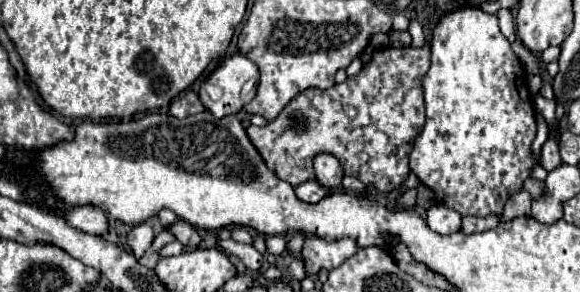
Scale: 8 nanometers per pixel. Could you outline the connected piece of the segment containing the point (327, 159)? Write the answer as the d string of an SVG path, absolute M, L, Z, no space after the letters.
M317 154L313 160L315 166L315 176L317 182L325 188L339 188L341 186L341 178L343 178L343 170L339 160L333 154Z

